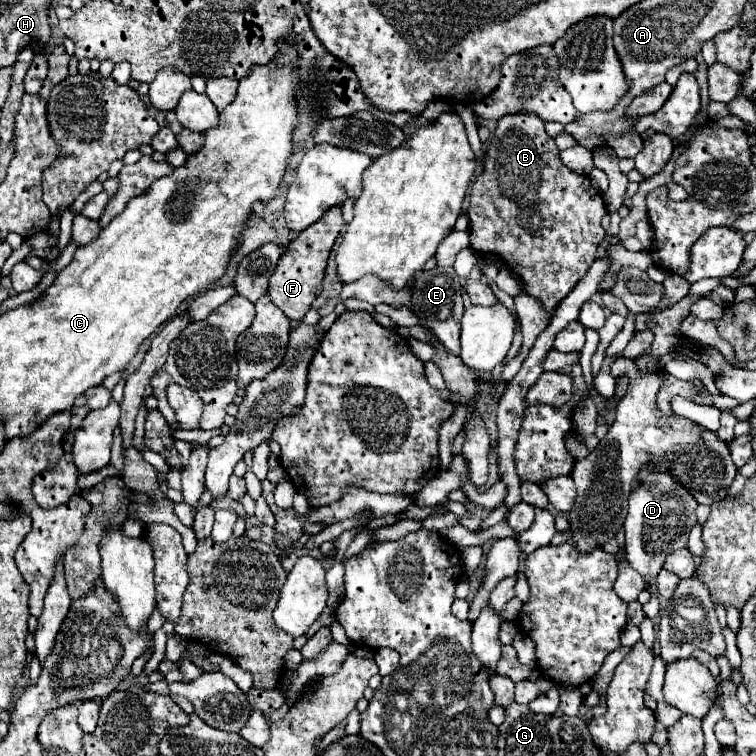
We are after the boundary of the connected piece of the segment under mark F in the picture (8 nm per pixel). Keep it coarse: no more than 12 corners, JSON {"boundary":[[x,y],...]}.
{"boundary":[[329,210],[285,248],[267,296],[301,322],[341,226]]}

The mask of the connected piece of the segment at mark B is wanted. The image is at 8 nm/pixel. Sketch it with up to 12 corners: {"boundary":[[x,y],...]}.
{"boundary":[[505,114],[471,248],[553,310],[605,238],[603,196],[535,114]]}

